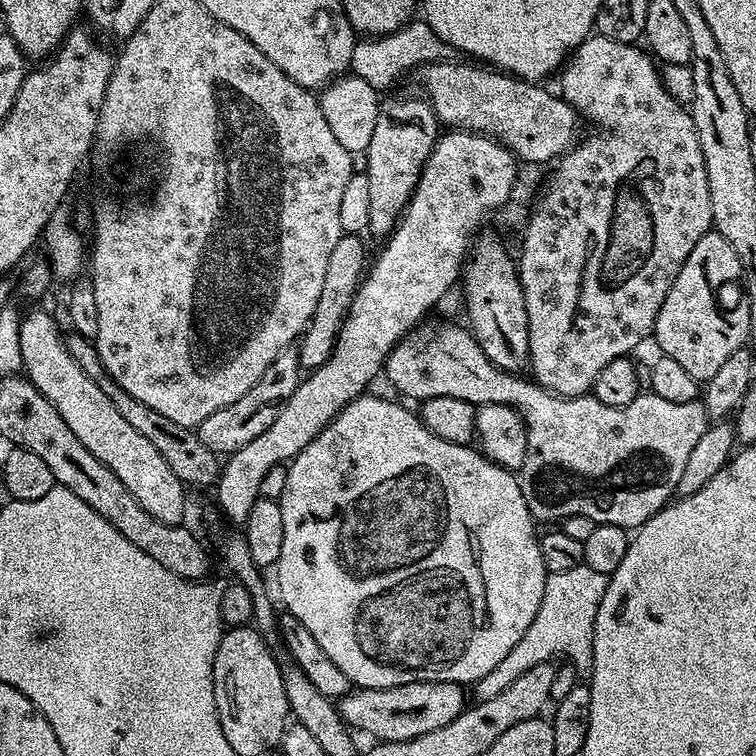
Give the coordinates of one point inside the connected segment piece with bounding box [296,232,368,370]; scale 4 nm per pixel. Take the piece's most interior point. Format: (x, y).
(347, 264)

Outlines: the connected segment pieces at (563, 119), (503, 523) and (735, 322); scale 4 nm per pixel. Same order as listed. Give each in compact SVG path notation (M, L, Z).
M436 60L416 68L414 72L424 87L423 95L431 104L432 112L445 129L490 136L523 163L548 162L575 147L580 136L580 118L561 97L533 81L521 80L474 62L459 64L458 60Z
M365 394L358 397L357 400L350 401L321 432L316 433L315 438L287 465L286 486L279 498L280 509L282 510L282 554L274 566L276 584L280 587L280 596L278 592L279 603L281 605L284 603L288 607L285 608L287 615L298 618L298 622L302 622L302 626L306 626L306 630L310 630L310 634L314 634L314 642L318 642L318 646L322 646L326 658L330 658L330 662L334 662L334 666L338 666L338 670L342 670L342 674L346 674L348 681L356 688L393 688L394 686L402 686L410 682L422 682L423 680L454 682L461 686L475 685L477 680L481 680L486 674L490 674L490 670L494 670L494 666L498 666L498 662L502 662L502 658L506 658L506 654L510 654L510 650L514 650L518 638L522 638L522 634L526 634L530 622L534 622L534 614L538 614L538 606L542 602L544 583L548 573L545 572L544 563L542 562L540 536L538 531L536 532L536 528L538 529L537 521L532 519L530 510L526 506L526 498L522 498L519 479L504 465L494 463L475 447L446 442L446 438L438 438L438 434L430 431L420 421L419 415L413 409L411 412L410 409L403 408L402 405L395 404L392 400L383 400L380 396L372 395Z
M715 230L698 238L698 246L690 250L690 258L678 270L670 294L658 310L654 341L663 355L674 358L686 374L698 382L714 378L714 374L734 354L734 350L745 347L750 326L750 310L747 303L732 304L727 308L720 296L732 296L736 288L732 283L741 279L742 269L734 246L722 238Z

